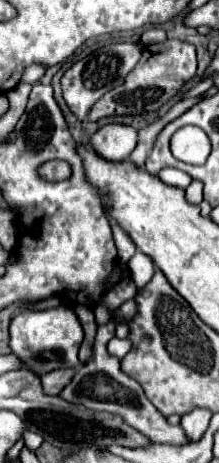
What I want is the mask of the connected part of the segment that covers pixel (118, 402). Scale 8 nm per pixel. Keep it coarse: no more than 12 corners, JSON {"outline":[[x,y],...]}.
{"outline":[[99,326],[93,360],[59,396],[119,414],[157,444],[189,444],[107,352]]}

